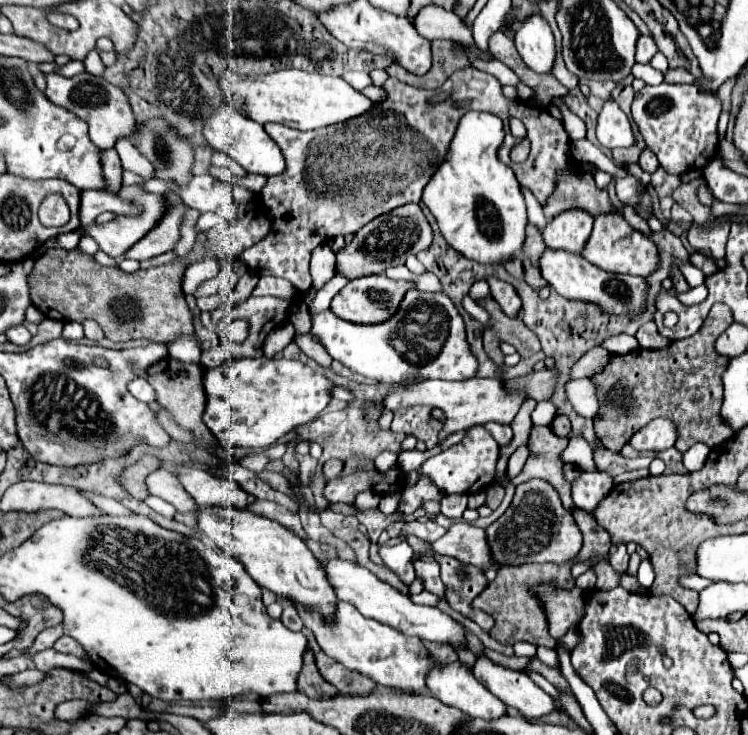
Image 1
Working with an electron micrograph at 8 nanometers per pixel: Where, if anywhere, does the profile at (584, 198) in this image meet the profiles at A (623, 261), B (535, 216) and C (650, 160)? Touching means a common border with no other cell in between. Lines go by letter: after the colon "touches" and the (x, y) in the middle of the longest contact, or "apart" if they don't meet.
A: touches (606, 213)
B: touches (543, 214)
C: apart

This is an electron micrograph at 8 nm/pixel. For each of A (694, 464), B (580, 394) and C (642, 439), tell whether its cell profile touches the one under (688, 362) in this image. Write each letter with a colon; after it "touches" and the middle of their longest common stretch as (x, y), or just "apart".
A: touches (699, 442)
B: touches (596, 397)
C: touches (654, 419)

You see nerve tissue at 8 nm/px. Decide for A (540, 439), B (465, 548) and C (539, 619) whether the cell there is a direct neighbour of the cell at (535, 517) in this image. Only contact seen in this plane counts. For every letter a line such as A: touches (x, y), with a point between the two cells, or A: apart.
A: touches (553, 487)
B: touches (489, 547)
C: touches (536, 562)

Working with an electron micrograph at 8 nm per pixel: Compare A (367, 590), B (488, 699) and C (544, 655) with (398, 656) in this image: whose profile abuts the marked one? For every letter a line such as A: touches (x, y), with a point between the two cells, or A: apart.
A: touches (380, 621)
B: touches (427, 674)
C: apart

